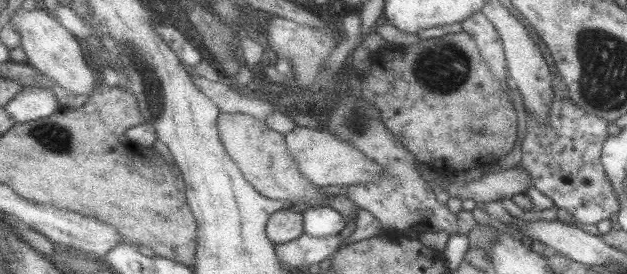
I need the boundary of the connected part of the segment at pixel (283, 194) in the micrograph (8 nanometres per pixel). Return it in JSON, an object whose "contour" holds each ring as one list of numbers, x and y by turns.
{"contour":[[220,113,217,116,220,142,228,156,239,168,248,184,262,196,272,200,303,202,308,207,327,206,328,194,318,192,314,183,308,182,298,170,296,161,289,156,283,134,270,130,263,119,252,118,242,113]]}

